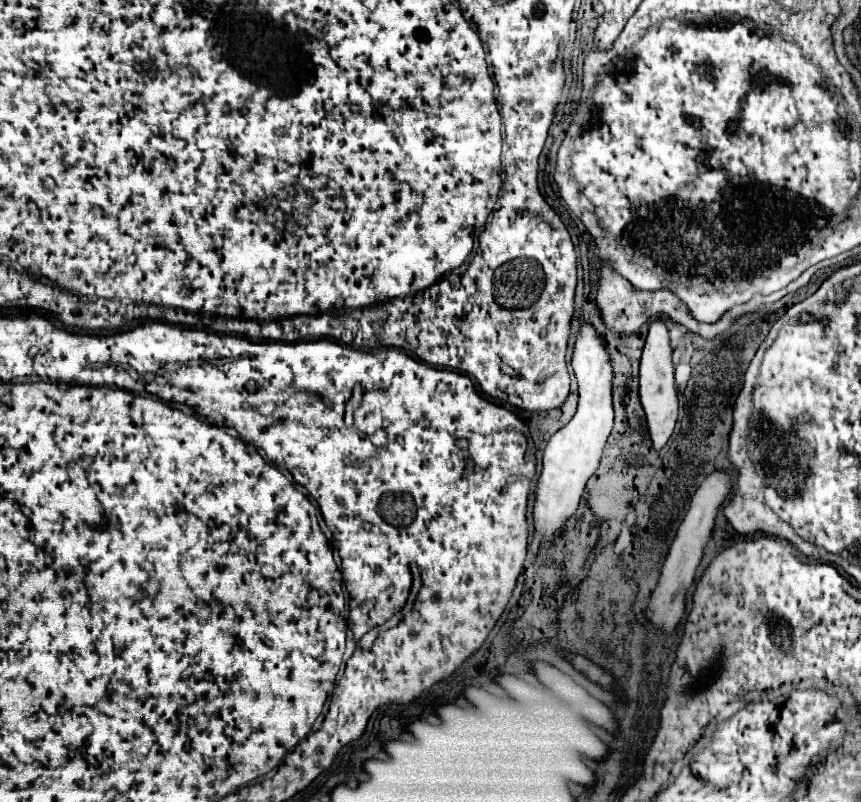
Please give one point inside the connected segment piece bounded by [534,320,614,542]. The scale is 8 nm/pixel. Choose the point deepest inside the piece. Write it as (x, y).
(572, 455)

